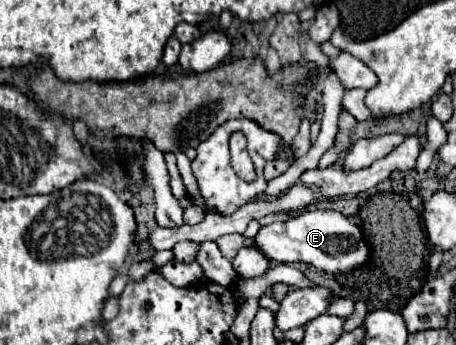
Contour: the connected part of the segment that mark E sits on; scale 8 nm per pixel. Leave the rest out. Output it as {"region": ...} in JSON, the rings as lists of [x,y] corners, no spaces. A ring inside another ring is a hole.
{"region":[[[313,209],[303,211],[297,217],[291,217],[283,223],[271,223],[261,227],[255,237],[255,245],[277,263],[295,263],[303,261],[325,273],[349,273],[353,269],[369,265],[369,243],[357,223],[353,223],[347,215],[333,209]]]}

